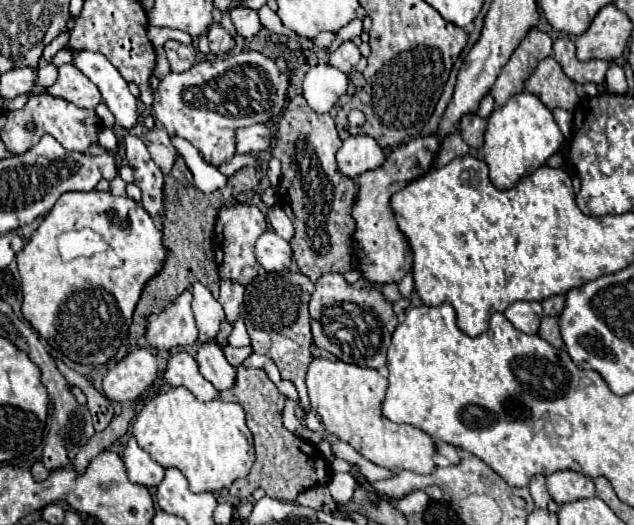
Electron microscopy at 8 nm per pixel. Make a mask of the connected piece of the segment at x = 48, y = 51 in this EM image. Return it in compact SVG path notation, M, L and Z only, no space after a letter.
M70 19L70 21L68 21L66 31L64 31L60 37L56 37L56 39L54 39L46 49L44 49L44 53L42 53L42 59L44 59L44 61L48 61L48 63L50 63L50 61L52 61L52 57L54 57L54 55L64 47L64 45L68 45L68 35L70 35L72 25L74 25L74 19Z

